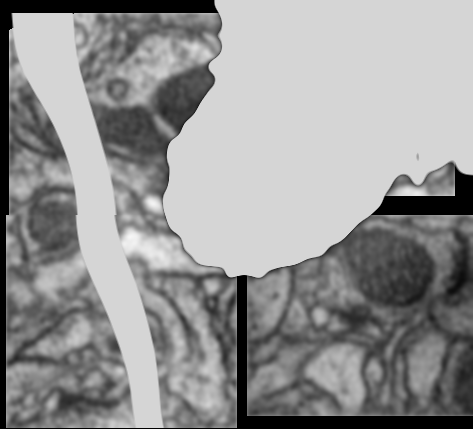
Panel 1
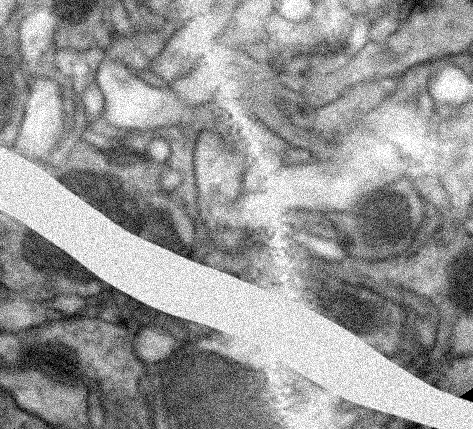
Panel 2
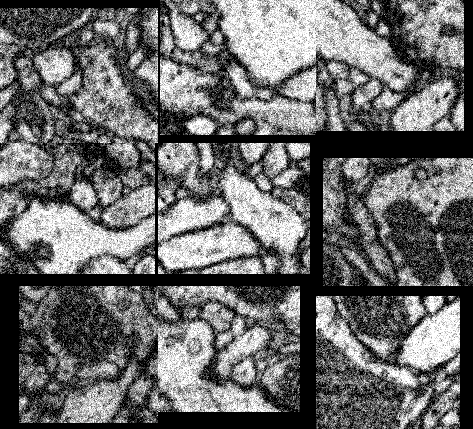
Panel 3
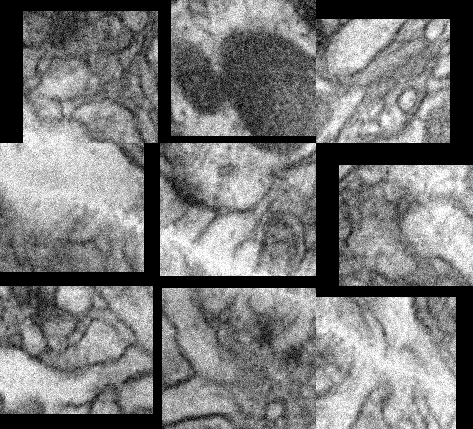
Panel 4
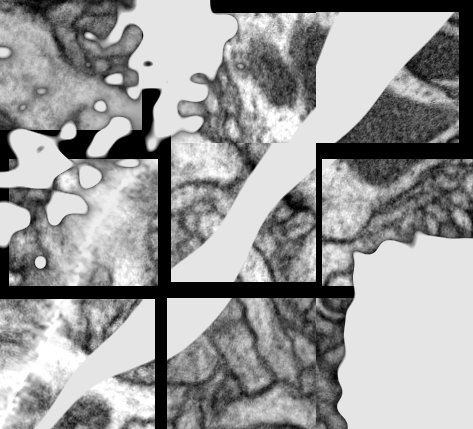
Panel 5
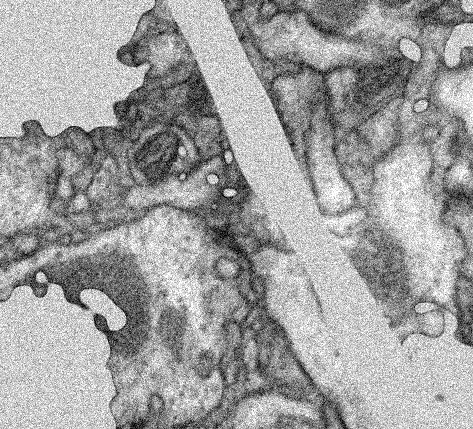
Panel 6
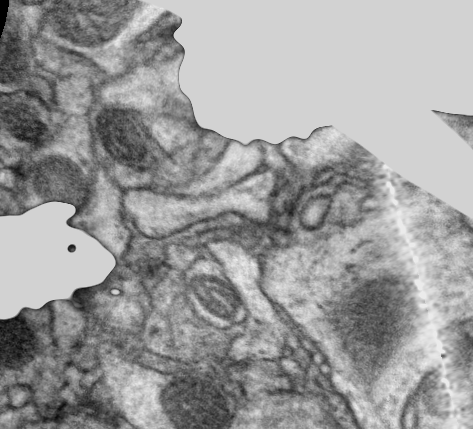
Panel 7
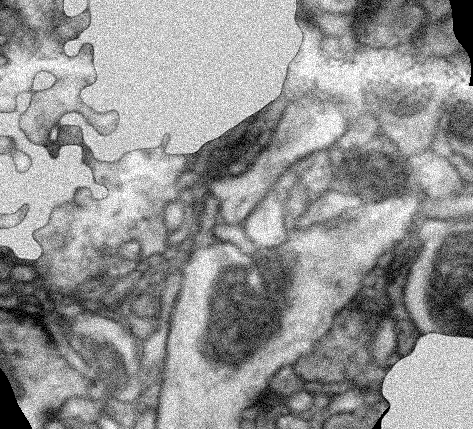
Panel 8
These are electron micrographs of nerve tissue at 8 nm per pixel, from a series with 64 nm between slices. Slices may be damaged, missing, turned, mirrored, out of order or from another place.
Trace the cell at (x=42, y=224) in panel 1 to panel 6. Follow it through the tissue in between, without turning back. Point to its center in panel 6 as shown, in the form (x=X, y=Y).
(x=283, y=366)

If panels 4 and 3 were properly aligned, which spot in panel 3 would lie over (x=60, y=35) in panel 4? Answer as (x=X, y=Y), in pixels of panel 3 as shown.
(x=256, y=293)

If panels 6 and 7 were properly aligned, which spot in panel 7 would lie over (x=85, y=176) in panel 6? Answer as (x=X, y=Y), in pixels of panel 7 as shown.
(x=264, y=366)

